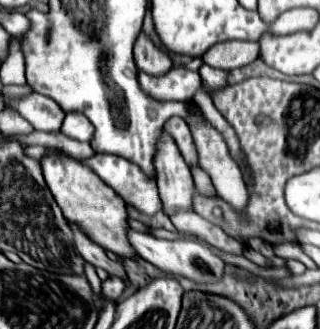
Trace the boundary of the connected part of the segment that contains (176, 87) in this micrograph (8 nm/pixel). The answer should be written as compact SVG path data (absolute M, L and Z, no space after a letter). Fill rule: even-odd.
M173 67L171 73L163 77L139 73L139 87L149 97L155 97L155 101L191 101L201 85L199 73L187 71L183 67Z

